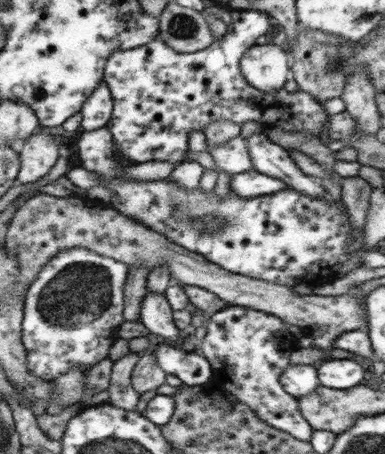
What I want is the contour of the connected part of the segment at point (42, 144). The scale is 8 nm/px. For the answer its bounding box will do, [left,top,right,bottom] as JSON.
[16,127,59,185]

